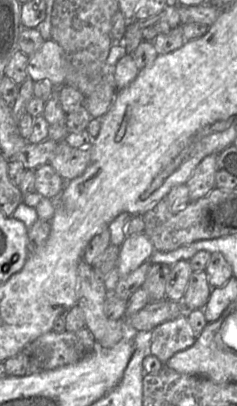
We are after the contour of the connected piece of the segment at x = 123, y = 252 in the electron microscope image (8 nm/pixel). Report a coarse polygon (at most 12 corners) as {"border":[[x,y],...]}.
{"border":[[144,233],[127,236],[118,249],[120,277],[154,254]]}

